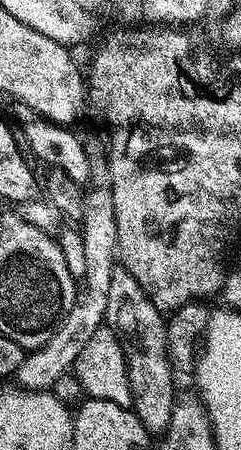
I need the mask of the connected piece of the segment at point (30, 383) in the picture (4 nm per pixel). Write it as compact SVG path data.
M102 184L85 191L80 231L84 238L87 268L81 277L80 291L77 293L74 308L68 310L68 318L64 318L56 334L52 334L52 338L48 338L44 346L27 351L16 377L17 383L30 392L53 389L56 380L73 369L75 362L80 358L80 350L88 346L92 334L96 334L96 330L107 323L108 286L112 286L112 274L118 262L115 204L111 201L109 185Z

